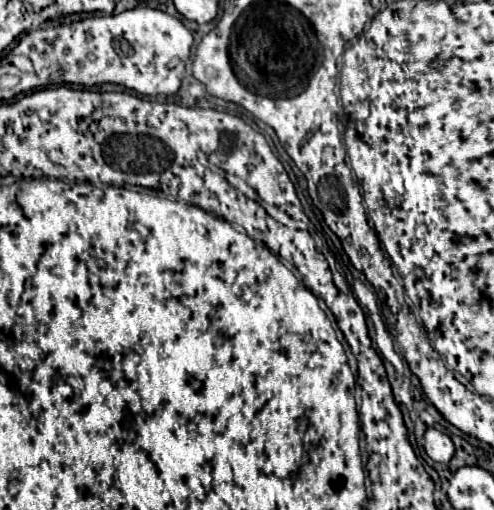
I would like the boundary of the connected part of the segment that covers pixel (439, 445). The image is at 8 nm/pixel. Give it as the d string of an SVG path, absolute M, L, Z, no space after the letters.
M429 428L425 432L425 452L435 462L449 462L455 454L455 446L447 434L443 434L435 428Z

